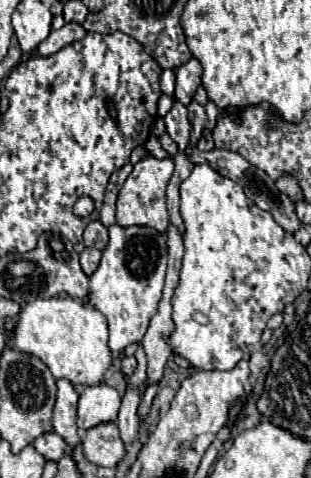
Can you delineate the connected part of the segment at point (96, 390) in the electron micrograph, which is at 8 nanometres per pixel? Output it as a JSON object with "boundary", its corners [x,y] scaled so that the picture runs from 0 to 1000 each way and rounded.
{"boundary":[[[344,803],[267,812],[254,824],[248,891],[267,900],[286,900],[318,887],[370,883],[383,845],[389,845],[389,833],[383,833],[376,816]]]}

